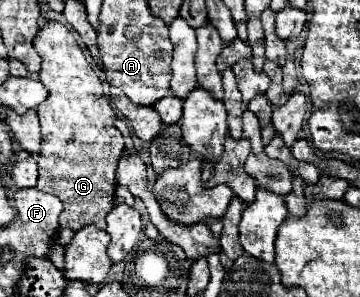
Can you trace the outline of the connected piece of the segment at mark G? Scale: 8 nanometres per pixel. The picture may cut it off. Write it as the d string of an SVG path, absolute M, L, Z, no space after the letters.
M48 21L34 39L34 49L42 59L40 81L50 91L48 99L38 107L40 127L42 127L42 151L38 159L38 189L44 193L56 195L64 203L64 211L60 215L60 227L70 227L78 231L86 225L96 225L98 229L106 227L104 217L114 207L114 191L116 191L116 163L124 149L124 137L114 127L116 113L110 99L104 95L102 81L98 79L96 71L86 61L80 45L76 43L74 35L56 21Z

